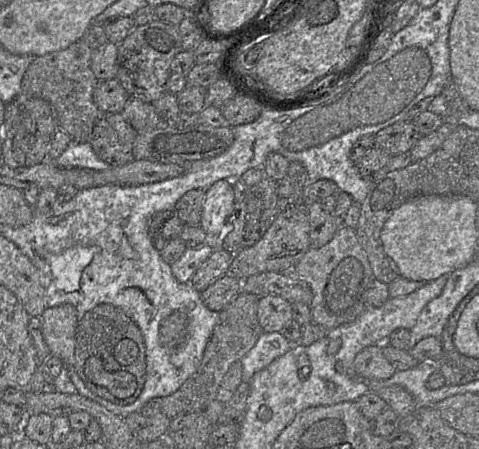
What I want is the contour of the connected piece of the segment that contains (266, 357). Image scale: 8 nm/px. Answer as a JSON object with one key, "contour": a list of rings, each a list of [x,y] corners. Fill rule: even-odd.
{"contour":[[[281,332],[262,333],[254,347],[240,359],[242,382],[250,383],[255,373],[286,354],[292,346]]]}

